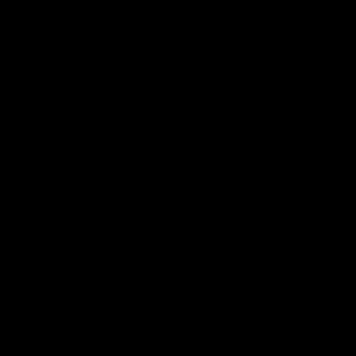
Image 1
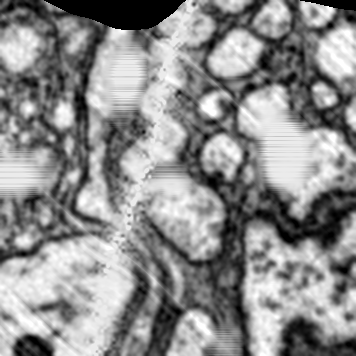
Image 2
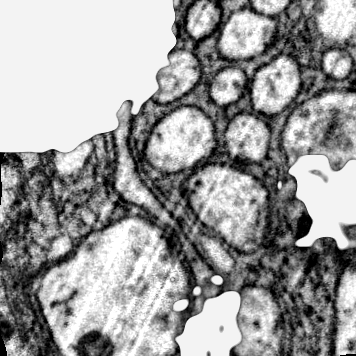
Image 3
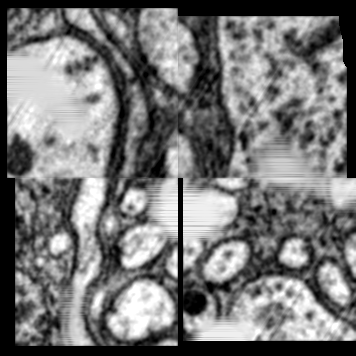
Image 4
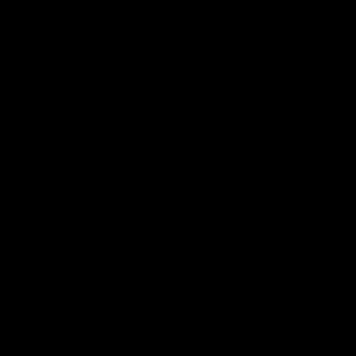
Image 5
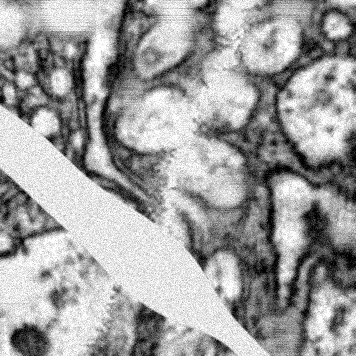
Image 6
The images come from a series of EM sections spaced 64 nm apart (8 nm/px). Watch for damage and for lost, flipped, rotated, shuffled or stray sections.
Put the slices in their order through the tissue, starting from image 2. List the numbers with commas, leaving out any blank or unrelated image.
2, 6, 3, 4

